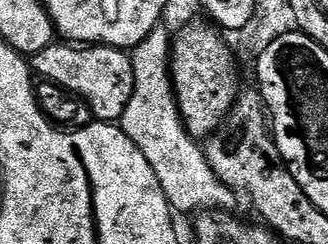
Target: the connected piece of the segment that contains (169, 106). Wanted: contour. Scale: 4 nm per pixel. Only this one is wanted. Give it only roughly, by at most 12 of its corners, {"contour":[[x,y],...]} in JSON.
{"contour":[[170,32],[132,48],[135,93],[119,126],[155,169],[169,206],[236,212],[185,128]]}

